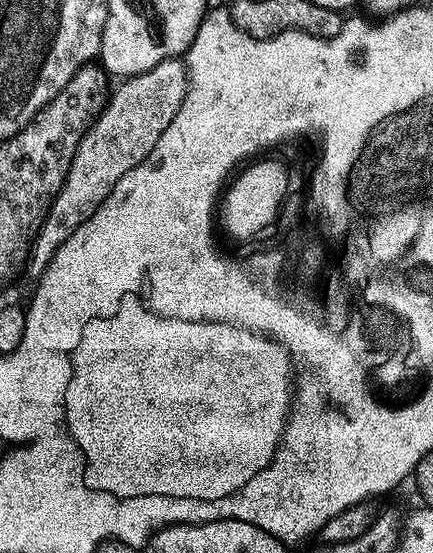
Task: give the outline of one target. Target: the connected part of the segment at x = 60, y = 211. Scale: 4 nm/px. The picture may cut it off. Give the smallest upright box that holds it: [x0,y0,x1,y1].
[30,58,188,272]

